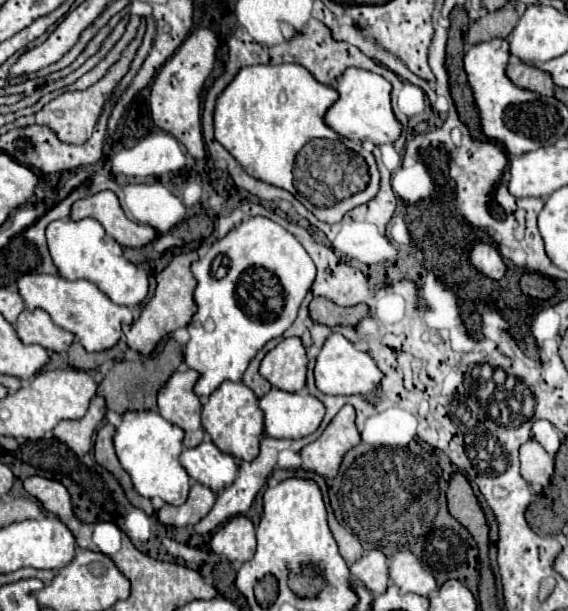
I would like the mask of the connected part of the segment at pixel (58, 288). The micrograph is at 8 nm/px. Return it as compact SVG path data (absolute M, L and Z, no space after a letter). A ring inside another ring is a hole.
M28 273L18 279L18 293L28 311L34 311L36 307L44 309L58 327L74 333L86 351L104 351L114 347L122 335L122 321L132 317L128 307L112 303L90 281L68 281L60 275Z

